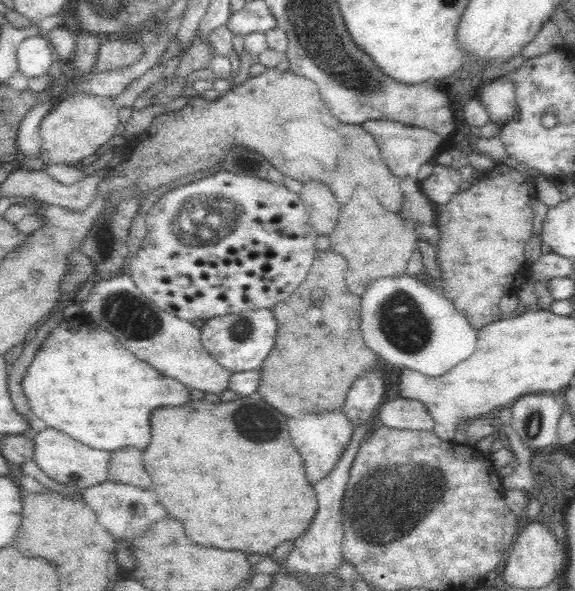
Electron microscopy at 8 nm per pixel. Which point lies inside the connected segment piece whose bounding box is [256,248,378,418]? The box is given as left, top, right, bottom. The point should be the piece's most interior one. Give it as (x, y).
(318, 353)

